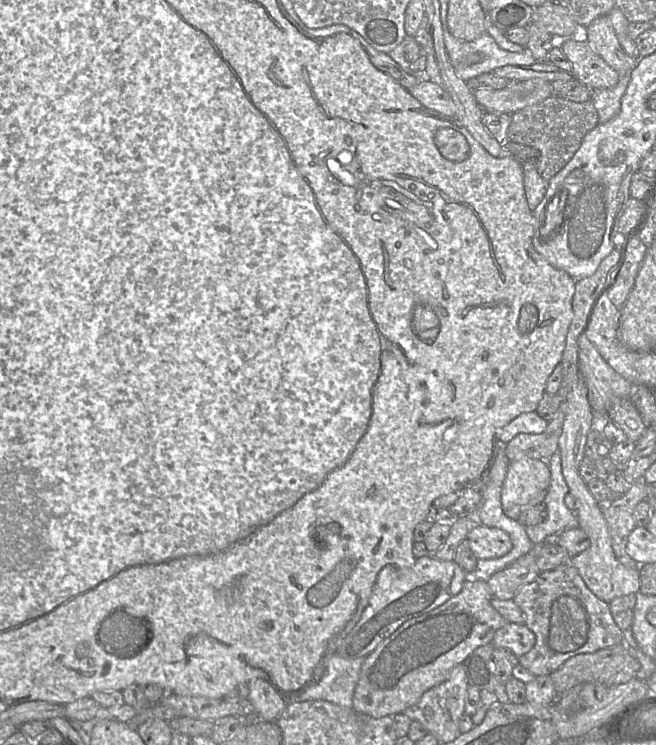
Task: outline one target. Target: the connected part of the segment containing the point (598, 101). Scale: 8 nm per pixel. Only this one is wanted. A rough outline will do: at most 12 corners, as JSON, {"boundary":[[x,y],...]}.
{"boundary":[[630,74],[619,75],[611,88],[593,90],[598,123],[621,110]]}

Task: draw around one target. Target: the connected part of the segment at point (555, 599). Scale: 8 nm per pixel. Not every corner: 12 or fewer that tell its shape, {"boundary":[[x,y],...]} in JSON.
{"boundary":[[569,562],[513,601],[535,634],[536,677],[623,643],[609,604]]}

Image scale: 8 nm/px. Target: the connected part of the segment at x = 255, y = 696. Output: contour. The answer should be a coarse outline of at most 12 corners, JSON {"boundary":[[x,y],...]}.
{"boundary":[[262,678],[248,682],[260,721],[275,722],[287,702]]}

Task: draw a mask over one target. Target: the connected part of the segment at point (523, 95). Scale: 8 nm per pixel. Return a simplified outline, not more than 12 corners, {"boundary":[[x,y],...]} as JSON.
{"boundary":[[511,81],[473,92],[487,113],[513,114],[552,95],[551,83]]}

